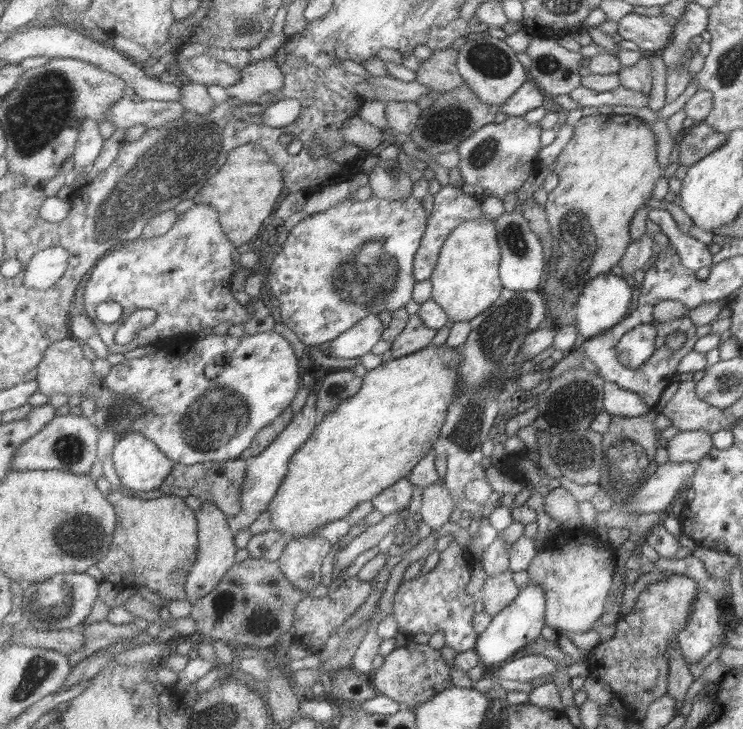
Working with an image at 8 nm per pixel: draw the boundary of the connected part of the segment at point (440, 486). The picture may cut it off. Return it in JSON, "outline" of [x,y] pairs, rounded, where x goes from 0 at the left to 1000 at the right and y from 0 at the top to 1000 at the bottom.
{"outline":[[[595,657],[580,661],[575,669],[568,671],[568,689],[563,702],[580,728],[588,728],[603,715],[604,705],[610,702],[610,686]]]}

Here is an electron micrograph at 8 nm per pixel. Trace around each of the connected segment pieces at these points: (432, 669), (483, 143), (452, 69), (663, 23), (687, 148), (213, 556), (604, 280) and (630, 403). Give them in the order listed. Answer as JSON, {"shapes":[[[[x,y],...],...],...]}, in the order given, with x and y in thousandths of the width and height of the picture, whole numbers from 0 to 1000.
{"shapes":[[[[550,881],[550,883],[532,888],[517,900],[513,911],[505,912],[502,923],[495,931],[509,948],[509,953],[521,955],[540,973],[559,971],[594,947],[608,941],[602,908],[594,900],[591,890],[583,890],[575,882]]],[[[704,159],[682,160],[678,167],[658,167],[647,173],[637,185],[626,189],[612,203],[618,211],[615,230],[624,252],[647,255],[650,269],[668,269],[676,274],[684,263],[693,263],[712,236],[724,230],[723,211],[727,198],[725,170],[708,167]]],[[[607,64],[581,70],[559,96],[559,111],[577,125],[591,128],[622,118],[624,111],[614,96],[616,71]]],[[[844,18],[829,30],[830,47],[853,58],[863,73],[883,74],[906,47],[910,26],[895,19],[884,22]]],[[[946,166],[937,167],[914,195],[914,225],[930,228],[969,203],[978,189],[978,182],[964,181]]],[[[273,690],[272,698],[265,701],[265,711],[268,711],[269,754],[266,768],[250,794],[253,823],[260,829],[279,815],[287,813],[307,783],[319,774],[316,772],[316,760],[319,760],[316,730],[311,727],[311,719],[308,719],[308,711],[306,711],[303,701],[287,690]]],[[[817,373],[817,376],[803,376],[801,381],[790,384],[790,390],[785,392],[782,403],[771,418],[781,465],[791,465],[801,458],[809,458],[830,444],[847,425],[847,412],[849,412],[849,395],[841,388],[838,380]]],[[[825,524],[812,525],[812,564],[825,572],[848,572],[868,568],[879,562],[871,557],[863,543],[855,538],[841,535]]]]}

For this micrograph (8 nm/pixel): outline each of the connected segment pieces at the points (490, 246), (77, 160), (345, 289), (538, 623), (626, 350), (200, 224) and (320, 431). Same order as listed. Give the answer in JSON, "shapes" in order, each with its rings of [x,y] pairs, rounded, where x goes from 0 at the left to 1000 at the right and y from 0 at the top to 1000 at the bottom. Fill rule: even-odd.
{"shapes":[[[[649,298],[631,302],[604,318],[576,381],[581,390],[580,412],[592,420],[610,442],[631,442],[658,422],[676,392],[670,377],[673,340],[666,324],[665,302]]],[[[118,163],[108,178],[108,192],[98,215],[100,233],[122,232],[136,213],[141,195],[141,189],[133,181],[133,169]]],[[[499,267],[490,277],[476,273],[474,269],[467,270],[462,277],[406,302],[401,309],[393,313],[393,317],[386,324],[386,331],[381,335],[378,344],[373,348],[365,364],[357,368],[355,377],[361,384],[361,398],[366,401],[367,406],[377,414],[377,433],[380,442],[410,472],[413,477],[419,475],[428,475],[445,469],[456,464],[459,458],[467,455],[478,446],[486,436],[491,436],[494,431],[510,431],[513,425],[529,428],[540,424],[550,412],[555,410],[555,395],[559,383],[556,383],[556,351],[559,343],[564,340],[564,332],[569,318],[573,316],[573,306],[576,305],[576,294],[569,288],[564,273],[555,267],[550,270],[540,270],[540,273],[515,273]]],[[[723,801],[697,809],[696,819],[682,833],[662,846],[661,855],[643,871],[637,890],[645,898],[647,914],[682,905],[688,897],[727,872],[732,857],[735,822],[732,811]]],[[[859,444],[833,464],[828,473],[832,497],[855,508],[864,502],[880,481],[882,450],[876,444]]],[[[262,280],[242,294],[237,310],[233,310],[233,314],[225,321],[209,326],[192,324],[182,326],[176,332],[149,342],[140,353],[136,353],[131,365],[125,366],[125,376],[121,376],[114,394],[114,429],[128,440],[135,464],[145,476],[147,483],[163,487],[176,483],[182,477],[198,475],[198,472],[214,473],[217,466],[225,466],[229,461],[262,457],[273,450],[283,451],[297,442],[308,442],[311,446],[327,444],[328,447],[332,438],[338,436],[338,431],[332,428],[330,417],[322,417],[319,409],[314,406],[314,395],[311,395],[311,379],[316,373],[316,359],[319,358],[322,357],[316,335],[303,321],[295,291],[280,280]],[[144,413],[155,413],[166,418],[164,440],[171,439],[183,425],[192,425],[192,422],[211,425],[214,433],[209,440],[209,447],[192,449],[195,458],[190,455],[190,461],[198,461],[198,464],[192,464],[192,469],[182,466],[174,475],[159,472],[155,461],[162,444],[137,444],[129,432],[132,420]]],[[[575,473],[555,486],[513,498],[491,512],[485,534],[462,550],[456,560],[432,571],[424,591],[410,606],[397,627],[392,630],[389,649],[361,702],[366,724],[390,734],[394,739],[427,734],[424,727],[440,722],[443,716],[467,712],[482,689],[501,686],[502,680],[532,665],[538,656],[555,647],[556,639],[577,616],[590,612],[588,597],[599,578],[604,553],[612,547],[615,534],[615,503],[619,490],[612,477]]]]}

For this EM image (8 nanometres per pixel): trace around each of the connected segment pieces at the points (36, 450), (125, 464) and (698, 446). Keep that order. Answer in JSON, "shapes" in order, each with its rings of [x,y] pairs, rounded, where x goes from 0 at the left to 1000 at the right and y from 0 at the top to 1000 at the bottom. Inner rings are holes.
{"shapes":[[[[113,569],[75,571],[54,594],[34,605],[20,627],[17,627],[17,646],[32,645],[87,645],[106,652],[118,652],[131,628],[131,609],[133,609],[135,590],[124,572]]],[[[171,591],[171,595],[155,605],[151,632],[159,656],[171,671],[195,675],[211,672],[227,650],[233,652],[237,638],[237,634],[227,628],[206,602],[182,591]]],[[[949,590],[913,591],[898,605],[900,634],[938,635],[960,613],[957,595]]]]}

